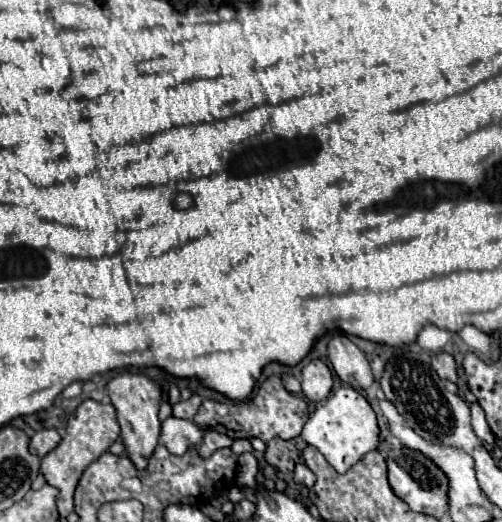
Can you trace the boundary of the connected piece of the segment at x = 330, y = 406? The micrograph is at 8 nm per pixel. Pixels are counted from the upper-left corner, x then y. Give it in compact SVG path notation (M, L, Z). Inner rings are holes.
M347 384L336 389L332 397L328 397L322 405L318 405L302 429L302 439L308 445L316 447L338 473L346 473L368 451L374 451L378 447L378 437L380 429L376 423L376 413L372 411L364 395L360 395Z

